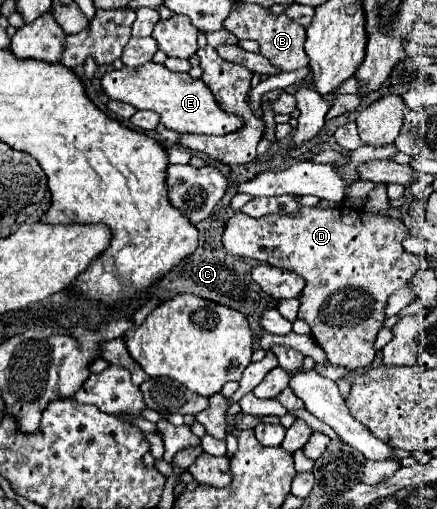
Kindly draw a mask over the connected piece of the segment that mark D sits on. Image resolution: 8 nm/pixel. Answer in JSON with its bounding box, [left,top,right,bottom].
[224,206,420,370]

